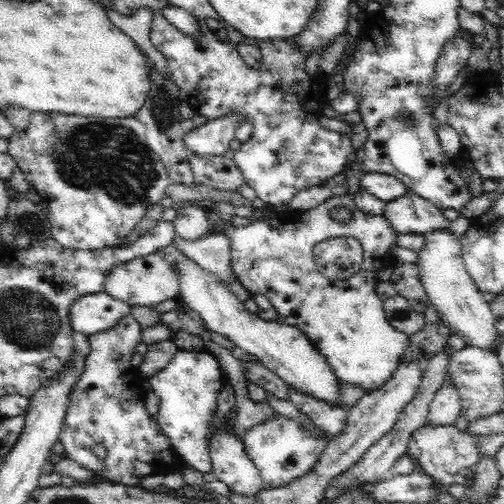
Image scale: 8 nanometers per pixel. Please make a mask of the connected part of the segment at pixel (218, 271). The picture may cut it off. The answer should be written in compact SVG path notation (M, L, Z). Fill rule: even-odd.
M220 230L211 232L200 240L187 240L176 233L171 244L183 256L200 268L214 273L222 282L235 278L231 267L230 244Z

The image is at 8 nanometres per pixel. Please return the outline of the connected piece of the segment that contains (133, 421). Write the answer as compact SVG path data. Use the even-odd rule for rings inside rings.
M126 313L109 329L88 337L90 353L84 362L84 372L80 380L72 388L68 410L59 435L59 441L65 449L65 457L76 463L78 467L88 471L100 481L119 483L133 488L142 488L142 480L147 476L176 473L182 464L180 456L172 449L172 445L156 424L156 420L150 417L144 405L146 392L142 384L145 379L139 375L137 367L133 367L130 363L132 355L136 353L136 346L142 342L142 329L131 313ZM95 444L104 445L106 448L108 454L104 460L95 456L92 450Z

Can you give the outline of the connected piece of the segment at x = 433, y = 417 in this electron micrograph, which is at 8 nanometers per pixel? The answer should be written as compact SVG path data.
M446 376L446 386L440 388L430 401L425 426L452 426L460 415L459 396Z

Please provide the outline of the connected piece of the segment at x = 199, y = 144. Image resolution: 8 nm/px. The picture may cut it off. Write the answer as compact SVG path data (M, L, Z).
M230 116L208 120L184 135L182 144L189 156L210 158L222 156L235 139L235 131L243 120Z

